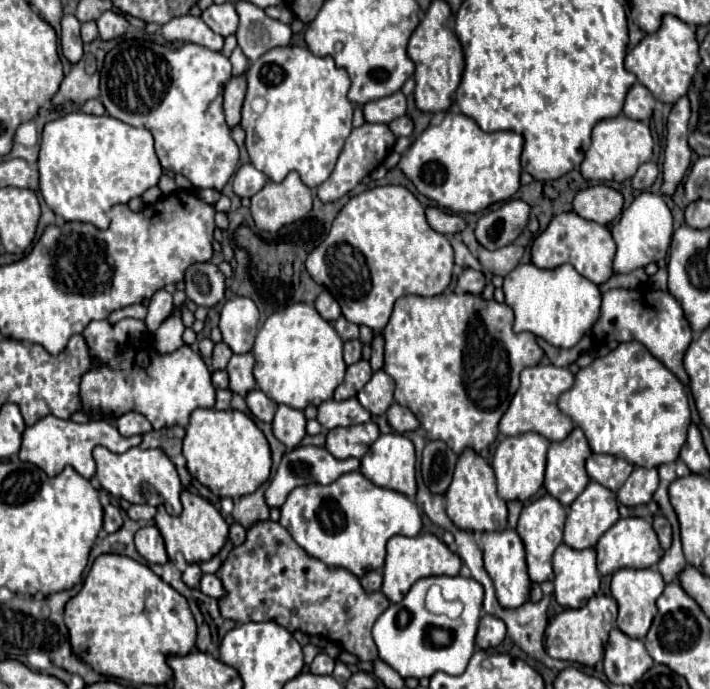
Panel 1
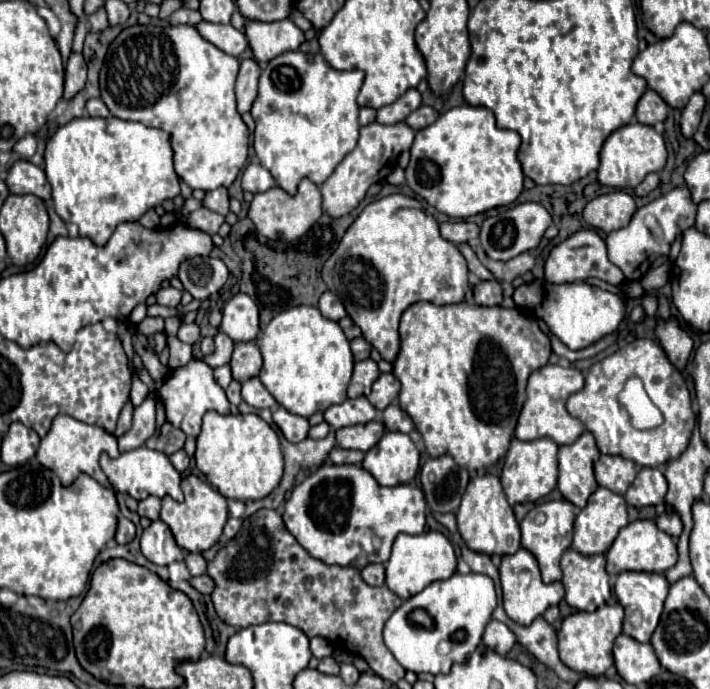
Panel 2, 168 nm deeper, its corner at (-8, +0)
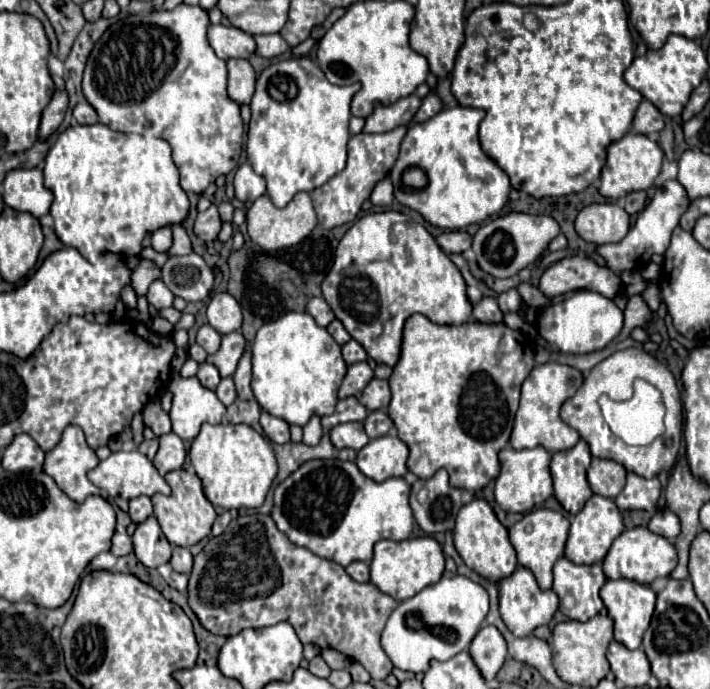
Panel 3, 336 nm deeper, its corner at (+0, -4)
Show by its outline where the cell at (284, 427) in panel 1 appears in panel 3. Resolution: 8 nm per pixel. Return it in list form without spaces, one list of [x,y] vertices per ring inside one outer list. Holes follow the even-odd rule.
[[[261,413],[261,421],[259,423],[261,423],[265,435],[273,443],[287,443],[289,441],[289,425],[283,419],[273,417],[269,413]]]

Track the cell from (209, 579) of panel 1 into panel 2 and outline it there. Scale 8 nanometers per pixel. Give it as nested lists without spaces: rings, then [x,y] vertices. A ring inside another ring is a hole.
[[[199,575],[199,577],[191,577],[189,581],[199,593],[205,593],[209,595],[213,589],[215,589],[215,581],[209,577],[209,575]]]

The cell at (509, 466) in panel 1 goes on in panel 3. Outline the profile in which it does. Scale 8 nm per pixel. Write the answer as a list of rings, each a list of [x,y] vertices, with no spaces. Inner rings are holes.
[[[507,445],[499,453],[499,461],[501,461],[501,475],[495,481],[495,501],[501,509],[509,513],[529,513],[537,505],[543,505],[553,495],[553,481],[549,473],[551,453],[545,451],[543,447],[517,451]]]

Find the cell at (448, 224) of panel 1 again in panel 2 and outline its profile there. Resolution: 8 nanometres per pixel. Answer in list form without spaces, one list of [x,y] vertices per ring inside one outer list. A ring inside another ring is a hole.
[[[445,221],[439,225],[439,229],[441,229],[441,235],[455,245],[479,237],[479,227],[469,221]]]

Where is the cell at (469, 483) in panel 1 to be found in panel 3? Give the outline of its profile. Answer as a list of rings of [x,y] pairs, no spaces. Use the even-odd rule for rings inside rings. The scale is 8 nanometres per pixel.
[[[473,499],[471,503],[463,505],[463,511],[459,511],[457,515],[453,539],[465,565],[491,583],[499,583],[517,569],[517,557],[513,545],[509,543],[507,529],[499,523],[491,505],[485,499]]]

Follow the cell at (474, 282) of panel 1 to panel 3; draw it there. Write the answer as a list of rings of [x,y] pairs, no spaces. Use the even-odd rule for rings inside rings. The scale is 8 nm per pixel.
[[[483,297],[475,307],[473,307],[473,319],[479,323],[501,323],[503,313],[493,297]]]

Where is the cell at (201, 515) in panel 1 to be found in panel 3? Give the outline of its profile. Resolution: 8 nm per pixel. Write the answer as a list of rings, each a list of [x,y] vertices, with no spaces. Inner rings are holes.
[[[175,469],[165,475],[165,481],[171,487],[171,495],[153,495],[153,507],[155,507],[155,517],[163,529],[163,535],[169,539],[171,545],[181,545],[181,547],[191,547],[199,543],[203,537],[211,535],[211,525],[217,517],[213,505],[207,501],[201,489],[201,479],[197,473],[191,473],[187,469]]]

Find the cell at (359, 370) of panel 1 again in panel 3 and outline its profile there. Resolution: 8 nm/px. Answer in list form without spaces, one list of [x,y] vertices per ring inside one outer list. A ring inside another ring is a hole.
[[[361,361],[361,363],[355,363],[349,367],[341,387],[339,387],[339,399],[345,399],[345,397],[359,397],[361,391],[367,387],[367,383],[373,379],[373,369],[369,367],[367,361]]]

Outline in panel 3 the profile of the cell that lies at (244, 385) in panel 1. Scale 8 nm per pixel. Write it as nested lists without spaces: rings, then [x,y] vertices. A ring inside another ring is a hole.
[[[227,333],[221,339],[219,351],[209,355],[207,361],[219,369],[221,377],[231,377],[235,373],[235,367],[237,367],[241,355],[243,355],[243,349],[245,349],[243,335],[241,333]]]

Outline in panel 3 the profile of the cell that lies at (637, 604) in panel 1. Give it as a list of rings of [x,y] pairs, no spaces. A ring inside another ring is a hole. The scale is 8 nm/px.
[[[609,579],[601,587],[601,599],[609,611],[609,617],[615,621],[615,641],[623,643],[627,649],[639,649],[643,633],[649,627],[655,609],[655,591],[649,585],[641,585],[629,579]]]

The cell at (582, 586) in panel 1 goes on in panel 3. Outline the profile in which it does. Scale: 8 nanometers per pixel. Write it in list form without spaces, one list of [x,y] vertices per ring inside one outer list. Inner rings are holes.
[[[561,557],[553,567],[553,591],[559,595],[559,609],[575,621],[587,621],[603,609],[599,589],[605,583],[601,565],[575,565]]]

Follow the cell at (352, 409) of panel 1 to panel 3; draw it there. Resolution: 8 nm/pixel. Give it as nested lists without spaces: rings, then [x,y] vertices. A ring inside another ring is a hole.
[[[341,399],[335,407],[335,413],[333,415],[327,415],[327,417],[321,417],[321,425],[323,429],[333,429],[335,425],[339,423],[349,423],[349,421],[363,421],[367,417],[367,409],[355,399]]]

